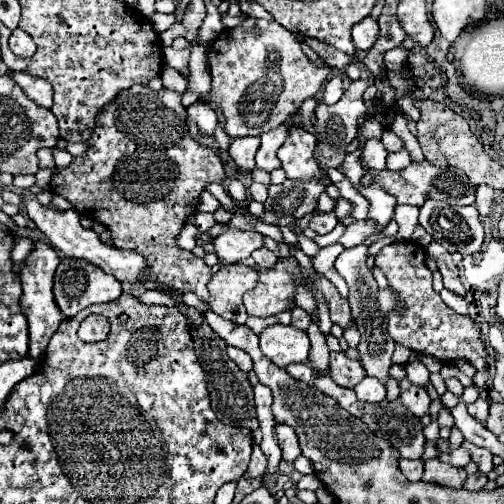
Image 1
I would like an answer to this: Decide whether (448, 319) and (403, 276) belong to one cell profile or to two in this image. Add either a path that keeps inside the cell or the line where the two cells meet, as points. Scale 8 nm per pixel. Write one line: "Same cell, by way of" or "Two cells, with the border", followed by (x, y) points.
Same cell, by way of (428, 293)

